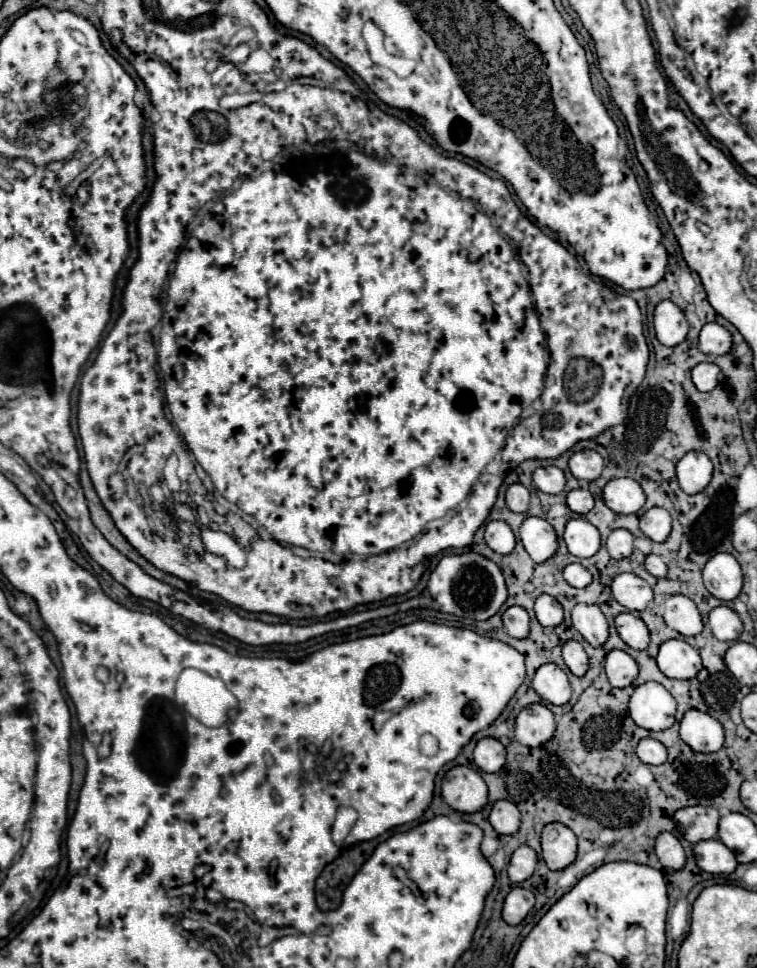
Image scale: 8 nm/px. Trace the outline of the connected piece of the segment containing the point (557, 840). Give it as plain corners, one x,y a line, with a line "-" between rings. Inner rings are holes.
551,822
541,832
541,856
551,870
561,870
575,860
577,838
561,822

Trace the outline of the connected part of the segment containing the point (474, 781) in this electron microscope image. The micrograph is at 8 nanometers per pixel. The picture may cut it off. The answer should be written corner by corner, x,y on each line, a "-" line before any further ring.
455,766
441,780
441,796
455,812
477,812
487,804
487,786
477,770

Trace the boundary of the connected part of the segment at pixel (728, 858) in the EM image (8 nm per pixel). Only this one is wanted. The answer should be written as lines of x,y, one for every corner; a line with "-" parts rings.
701,840
693,848
697,866
709,874
731,874
737,868
735,854
721,840

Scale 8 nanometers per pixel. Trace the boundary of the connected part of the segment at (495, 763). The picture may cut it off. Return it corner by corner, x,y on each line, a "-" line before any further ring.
481,738
475,746
473,762
483,772
497,772
505,764
505,746
495,738

